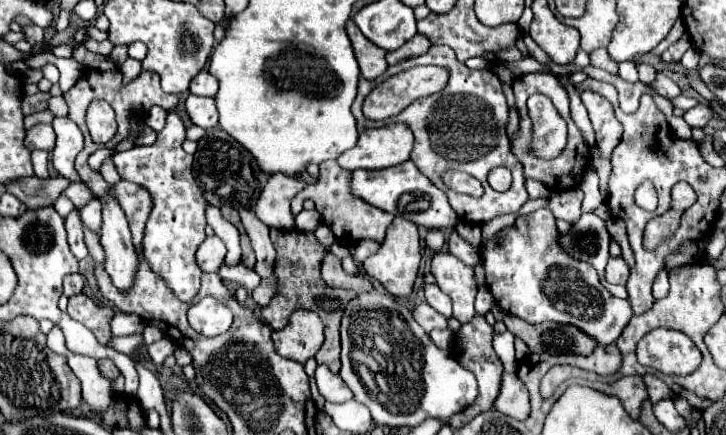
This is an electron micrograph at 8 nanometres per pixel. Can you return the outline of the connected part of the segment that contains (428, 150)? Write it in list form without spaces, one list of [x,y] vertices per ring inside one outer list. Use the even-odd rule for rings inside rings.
[[[431,46],[431,50],[419,58],[413,60],[405,60],[399,62],[395,66],[389,66],[385,70],[383,76],[375,78],[375,80],[365,80],[359,78],[359,94],[353,102],[353,116],[357,120],[357,124],[361,128],[377,128],[389,122],[403,122],[411,128],[411,132],[415,134],[415,146],[411,152],[411,160],[415,162],[415,166],[427,174],[427,178],[431,178],[431,182],[435,186],[443,184],[441,174],[443,170],[459,170],[459,172],[467,172],[471,176],[475,176],[485,192],[487,198],[471,198],[467,194],[457,194],[451,188],[445,188],[445,194],[449,196],[449,204],[453,206],[453,210],[457,212],[457,216],[465,222],[473,222],[473,224],[481,224],[481,222],[489,222],[495,216],[501,214],[517,214],[519,208],[527,202],[527,190],[525,190],[525,178],[523,178],[523,164],[517,160],[517,156],[511,152],[511,144],[509,144],[509,136],[507,136],[507,122],[509,122],[509,106],[505,102],[505,94],[501,88],[499,78],[489,72],[489,70],[469,70],[465,64],[461,64],[453,50],[449,46]],[[419,64],[433,64],[433,66],[441,66],[445,70],[449,70],[449,82],[447,86],[431,96],[425,96],[425,100],[415,100],[411,102],[401,114],[391,116],[387,120],[381,122],[373,122],[367,120],[361,114],[361,104],[365,100],[365,96],[379,86],[387,76],[391,76],[391,72],[401,72]],[[497,166],[505,166],[511,170],[513,174],[513,184],[507,192],[497,192],[489,186],[487,182],[487,174],[497,168]]]

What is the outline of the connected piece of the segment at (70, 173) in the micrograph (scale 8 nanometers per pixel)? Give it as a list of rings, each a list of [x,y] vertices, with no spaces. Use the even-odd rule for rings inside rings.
[[[55,118],[53,128],[57,134],[57,144],[55,150],[51,152],[53,166],[61,176],[79,182],[79,174],[73,168],[73,160],[83,150],[83,134],[77,128],[77,124],[69,118]]]

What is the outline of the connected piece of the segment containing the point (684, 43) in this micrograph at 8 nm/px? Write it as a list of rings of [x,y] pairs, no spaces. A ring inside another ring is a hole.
[[[683,34],[683,38],[679,40],[679,42],[675,42],[673,46],[669,46],[667,48],[667,52],[661,56],[661,60],[665,62],[665,64],[671,64],[671,62],[679,62],[681,60],[681,56],[685,54],[685,50],[691,46],[691,40],[689,40],[689,36],[687,34]]]

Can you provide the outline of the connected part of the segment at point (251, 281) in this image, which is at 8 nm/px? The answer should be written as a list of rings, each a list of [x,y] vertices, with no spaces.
[[[223,264],[217,274],[223,280],[231,280],[231,282],[237,282],[237,284],[245,286],[248,292],[251,292],[261,282],[259,275],[252,268],[247,268],[243,264],[236,265],[235,268],[229,268],[229,266]]]

